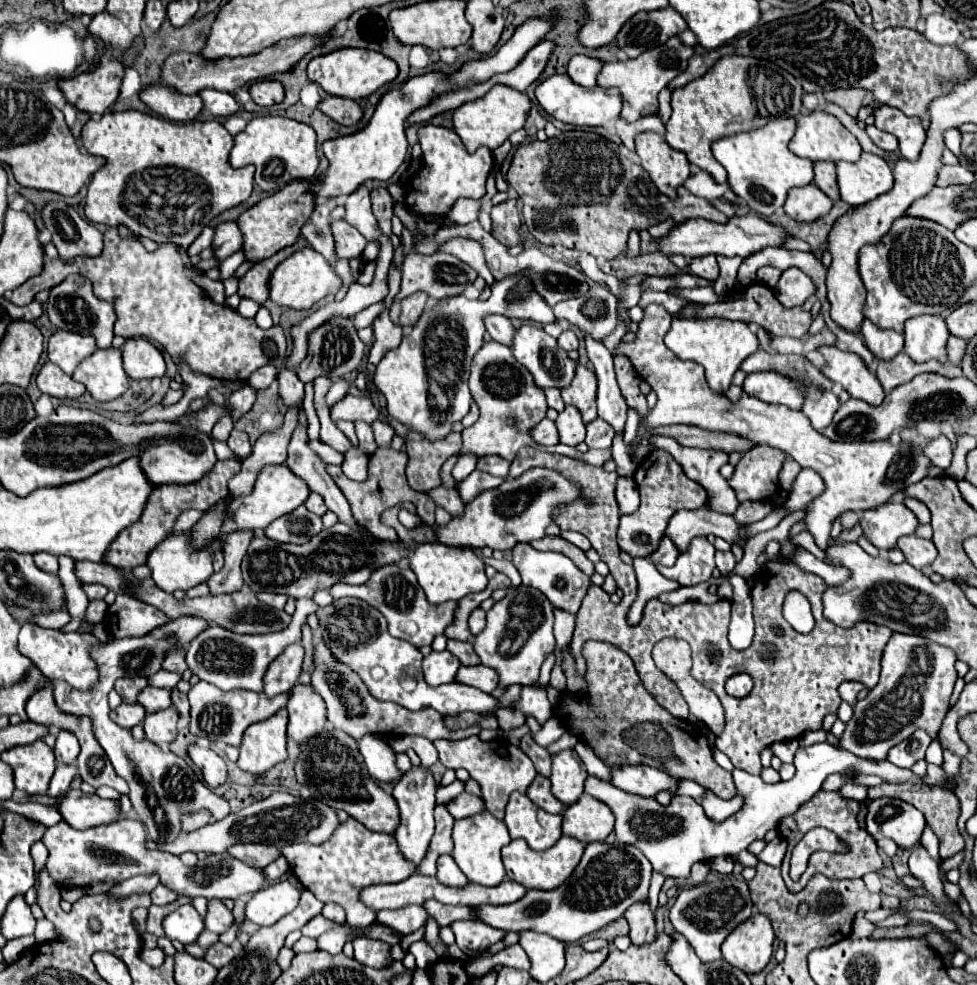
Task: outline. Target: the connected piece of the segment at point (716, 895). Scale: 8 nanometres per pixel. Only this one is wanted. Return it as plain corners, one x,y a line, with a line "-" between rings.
712,877
702,885
688,887
680,891
674,905
670,907
670,921
674,929
688,939
696,955
704,963
718,961
722,941
734,931
740,923
752,917
752,899
744,877

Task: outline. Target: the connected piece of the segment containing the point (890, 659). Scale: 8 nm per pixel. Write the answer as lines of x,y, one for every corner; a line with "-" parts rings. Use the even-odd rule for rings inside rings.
892,633
882,655
880,681
864,701
854,705
854,717
846,723
846,731
840,737
840,749
864,759
882,761
894,745
910,737
916,729
924,729
936,739
942,719
950,709
950,697
958,677
954,663
956,655
948,647
928,643
924,637

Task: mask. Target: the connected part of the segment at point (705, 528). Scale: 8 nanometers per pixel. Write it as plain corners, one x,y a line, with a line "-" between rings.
704,507
694,509
694,511
676,511
676,515
670,519
668,529
666,529
666,537
672,539
672,543
676,545
676,549
680,553
684,553
690,545
690,541
698,535
716,535
726,539
728,543
740,543
744,541
742,535
742,527
734,521
732,515
722,515
722,513
714,513
708,511

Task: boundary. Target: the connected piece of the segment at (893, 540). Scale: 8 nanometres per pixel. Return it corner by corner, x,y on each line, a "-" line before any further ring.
888,501
880,507
866,509
862,513
860,525
872,545
876,545
878,549
890,551
896,547
900,537
914,535
920,523
904,503

